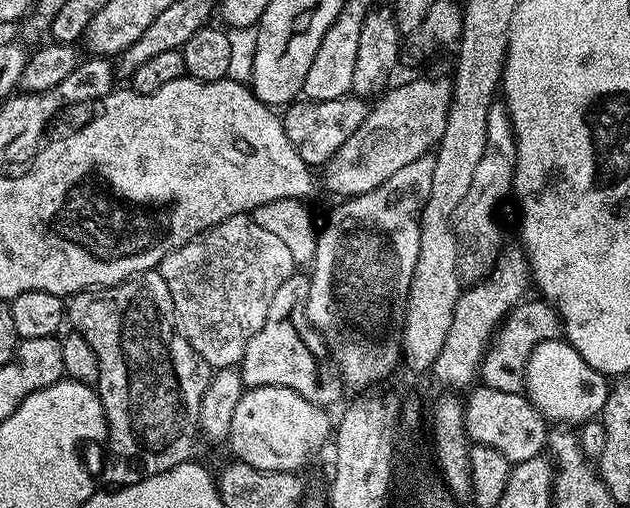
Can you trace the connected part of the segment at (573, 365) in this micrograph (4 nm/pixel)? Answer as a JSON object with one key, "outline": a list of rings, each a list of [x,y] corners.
{"outline":[[[564,338],[541,341],[533,349],[525,370],[523,389],[542,417],[550,422],[581,426],[601,415],[610,394],[607,375],[591,368]]]}

